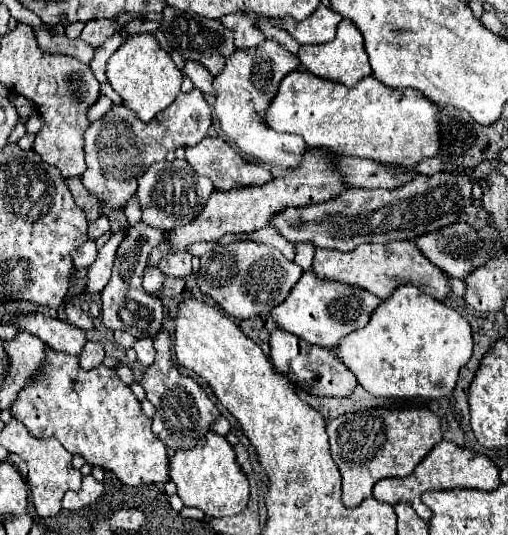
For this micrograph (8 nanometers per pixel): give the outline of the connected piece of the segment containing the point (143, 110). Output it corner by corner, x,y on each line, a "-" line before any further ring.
149,33
129,37
107,61
107,81
141,121
151,121
159,111
167,109
179,95
183,73
175,67
169,53
163,51
157,39

